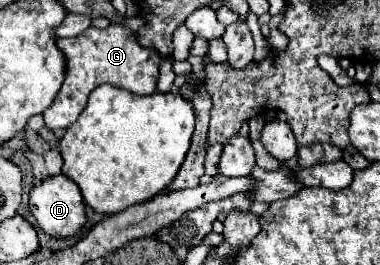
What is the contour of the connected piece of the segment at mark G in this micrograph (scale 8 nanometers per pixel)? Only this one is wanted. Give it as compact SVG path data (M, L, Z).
M112 22L104 30L88 28L74 38L60 38L58 48L66 54L68 64L66 64L66 80L60 92L56 94L54 102L42 112L44 122L50 130L68 128L70 124L74 124L80 112L84 110L90 92L102 84L126 88L142 96L156 92L162 56L158 56L154 48L142 48L138 44L138 36L134 36L134 32L122 24Z

